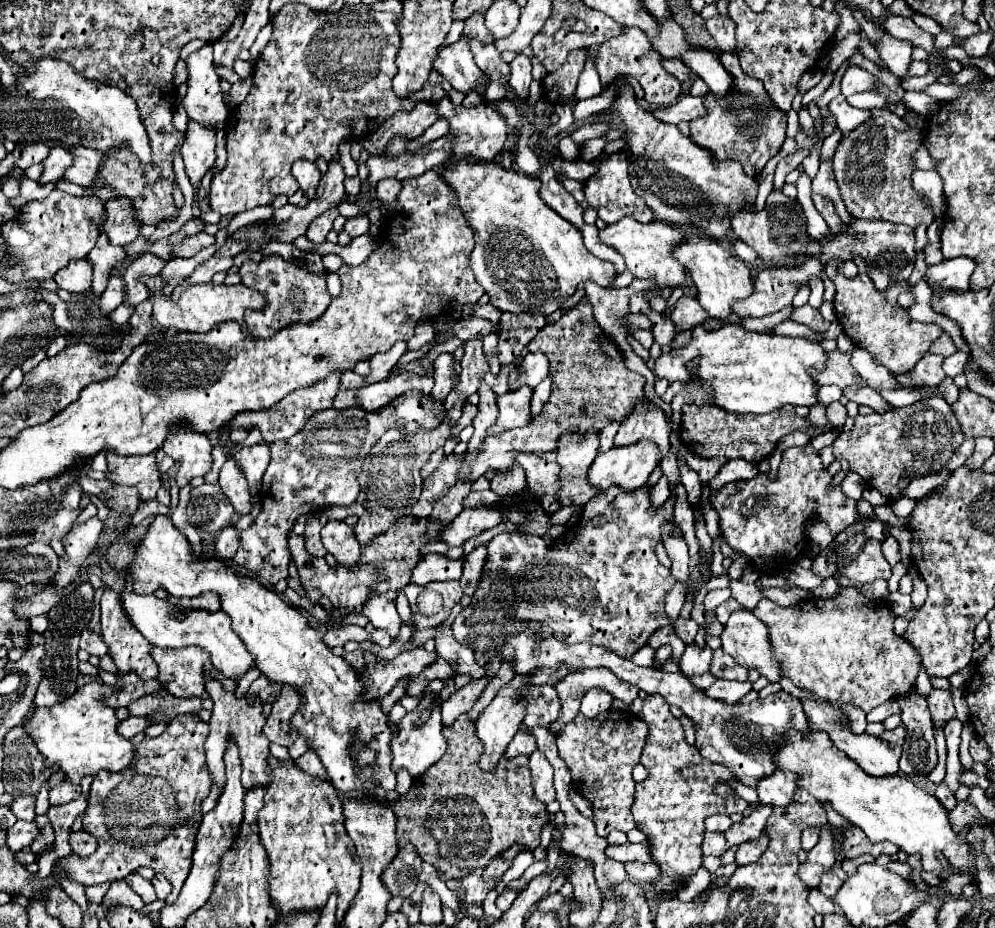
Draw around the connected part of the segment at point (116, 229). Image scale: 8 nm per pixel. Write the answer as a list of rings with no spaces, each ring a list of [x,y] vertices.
[[[124,199],[108,201],[108,203],[106,203],[106,211],[108,211],[108,221],[102,225],[102,227],[104,227],[102,233],[106,233],[106,235],[110,237],[110,243],[114,243],[114,245],[128,245],[128,243],[132,243],[136,237],[140,237],[142,223],[140,223],[140,227],[136,227],[136,223],[132,223],[132,207],[128,207],[128,203],[124,203]]]

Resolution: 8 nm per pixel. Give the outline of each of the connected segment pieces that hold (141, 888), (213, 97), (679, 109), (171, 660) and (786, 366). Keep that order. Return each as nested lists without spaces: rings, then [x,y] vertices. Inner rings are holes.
[[[132,873],[132,875],[128,875],[126,877],[126,883],[144,899],[144,903],[152,903],[152,901],[156,901],[156,893],[154,893],[154,887],[152,887],[152,883],[150,881],[146,881],[146,879],[142,879],[140,875],[136,875],[136,873]]]
[[[204,45],[192,57],[186,59],[188,65],[188,91],[182,105],[190,119],[222,127],[228,117],[228,107],[224,105],[224,95],[220,91],[220,77],[212,63],[212,45]]]
[[[684,95],[682,99],[678,99],[672,107],[660,107],[654,111],[656,119],[664,121],[664,123],[672,123],[678,125],[680,121],[692,121],[698,119],[700,115],[704,115],[706,107],[704,107],[704,97],[694,97],[694,95]]]
[[[152,647],[152,659],[158,663],[158,681],[172,697],[208,697],[204,689],[204,671],[212,673],[224,687],[226,679],[210,663],[210,655],[200,647],[162,649]]]
[[[726,323],[716,331],[706,331],[704,327],[694,327],[692,341],[682,349],[672,349],[662,353],[656,361],[656,375],[672,381],[690,381],[686,363],[696,355],[702,357],[698,367],[700,389],[696,393],[680,393],[674,399],[674,407],[686,403],[714,403],[732,413],[770,413],[784,405],[806,405],[812,407],[818,399],[818,387],[810,377],[810,369],[822,371],[828,359],[828,353],[820,341],[806,337],[788,337],[776,333],[758,333],[748,331],[742,325]]]

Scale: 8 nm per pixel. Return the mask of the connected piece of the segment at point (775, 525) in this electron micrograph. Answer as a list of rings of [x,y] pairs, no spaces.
[[[808,443],[782,453],[776,479],[770,479],[770,473],[758,473],[750,481],[728,483],[718,491],[710,491],[708,503],[718,511],[722,539],[732,551],[742,553],[760,573],[768,573],[790,565],[804,553],[808,521],[826,523],[832,535],[842,533],[856,521],[856,501],[846,497],[840,485],[832,485],[832,479],[820,455]]]

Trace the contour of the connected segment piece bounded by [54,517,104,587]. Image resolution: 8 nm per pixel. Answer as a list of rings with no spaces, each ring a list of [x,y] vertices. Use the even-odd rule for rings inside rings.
[[[92,517],[76,527],[62,539],[66,547],[66,555],[60,557],[60,569],[54,575],[54,583],[58,587],[70,585],[80,569],[86,565],[86,559],[90,557],[92,549],[98,545],[98,537],[104,529],[104,523],[98,517]]]

